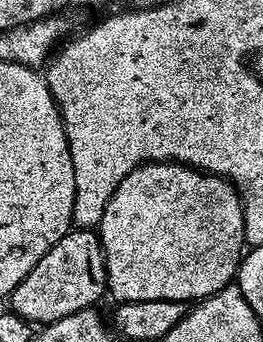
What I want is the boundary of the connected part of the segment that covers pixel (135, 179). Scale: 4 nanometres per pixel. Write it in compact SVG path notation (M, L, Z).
M142 163L109 197L105 205L105 213L101 217L97 234L103 252L105 253L105 269L107 270L107 289L110 298L115 298L119 303L129 301L173 301L174 303L186 304L187 299L198 301L207 298L209 295L216 295L219 291L224 291L232 286L236 278L239 261L245 254L245 244L243 241L243 200L239 197L239 192L235 190L234 183L230 179L222 179L219 175L208 175L206 171L197 171L193 167L187 167L183 163Z

